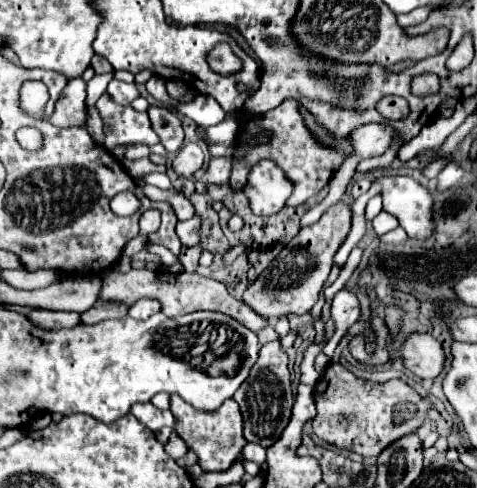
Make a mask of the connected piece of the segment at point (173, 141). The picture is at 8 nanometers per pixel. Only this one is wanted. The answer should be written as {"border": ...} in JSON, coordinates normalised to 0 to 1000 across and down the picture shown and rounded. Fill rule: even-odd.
{"border":[[[317,215],[308,232],[317,244],[317,260],[333,277],[342,301],[358,314],[371,309],[384,293],[384,264],[371,236],[354,219],[342,219],[342,215]]]}

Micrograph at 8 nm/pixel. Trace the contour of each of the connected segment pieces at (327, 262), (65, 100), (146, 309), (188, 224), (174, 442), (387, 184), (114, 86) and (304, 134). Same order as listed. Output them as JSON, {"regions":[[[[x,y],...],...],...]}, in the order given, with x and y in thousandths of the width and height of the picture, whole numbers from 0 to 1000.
{"regions":[[[[723,416],[690,424],[673,449],[656,461],[635,465],[610,498],[593,506],[585,527],[560,547],[509,600],[509,621],[522,625],[539,645],[560,658],[577,658],[610,645],[639,645],[669,609],[677,580],[698,547],[698,523],[719,502],[736,473],[736,426]]],[[[166,162],[161,178],[145,178],[132,186],[128,203],[119,207],[115,232],[107,236],[107,252],[119,260],[149,260],[174,256],[182,248],[182,219],[178,219],[178,166]]],[[[291,613],[291,617],[283,617],[275,629],[270,629],[270,645],[275,650],[283,650],[283,654],[308,654],[308,650],[317,650],[321,641],[329,641],[338,633],[338,625],[333,625],[333,617],[329,613]]],[[[405,445],[396,453],[371,453],[369,477],[384,502],[405,506],[417,498],[417,445]]],[[[363,883],[354,908],[346,912],[346,924],[350,924],[363,941],[375,941],[375,936],[384,936],[384,932],[392,928],[392,912],[388,912],[388,904],[375,900],[375,891],[367,891],[367,883]]],[[[795,359],[778,387],[774,400],[799,400],[803,404],[803,432],[820,436],[832,445],[836,461],[853,473],[857,486],[866,490],[895,490],[908,473],[908,449],[904,449],[904,424],[908,424],[908,400],[874,371],[866,371],[862,363],[849,359]]],[[[237,162],[224,178],[224,191],[233,195],[233,203],[241,203],[241,211],[249,215],[275,215],[287,199],[291,199],[291,182],[283,170],[258,170]]],[[[610,203],[610,207],[593,207],[585,219],[568,223],[568,236],[543,236],[543,240],[526,240],[522,232],[509,232],[509,240],[497,244],[501,252],[501,289],[514,285],[514,268],[518,277],[530,277],[535,268],[551,264],[551,268],[568,268],[568,285],[551,297],[539,297],[539,305],[526,305],[518,318],[509,322],[488,322],[488,334],[484,334],[484,363],[480,363],[480,379],[488,391],[501,391],[518,367],[518,350],[526,342],[526,334],[539,334],[543,326],[551,322],[564,322],[564,326],[577,326],[585,334],[585,342],[593,342],[597,359],[618,375],[618,391],[610,400],[610,408],[602,412],[602,420],[627,420],[627,416],[639,416],[648,404],[665,400],[681,379],[686,371],[694,367],[694,359],[715,342],[715,334],[732,322],[732,314],[719,314],[715,305],[706,301],[686,301],[677,297],[660,273],[639,256],[635,248],[635,236],[627,227],[627,207]]]]}

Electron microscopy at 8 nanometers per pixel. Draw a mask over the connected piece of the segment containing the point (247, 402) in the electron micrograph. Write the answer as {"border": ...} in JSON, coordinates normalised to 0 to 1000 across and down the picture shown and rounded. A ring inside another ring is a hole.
{"border":[[[568,699],[547,711],[539,744],[526,752],[522,773],[497,797],[488,818],[497,822],[505,850],[509,850],[514,900],[543,908],[556,920],[568,916],[593,887],[593,875],[602,875],[610,834],[614,834],[610,773],[606,773],[606,756],[602,756],[602,723],[589,719],[585,699]]]}

